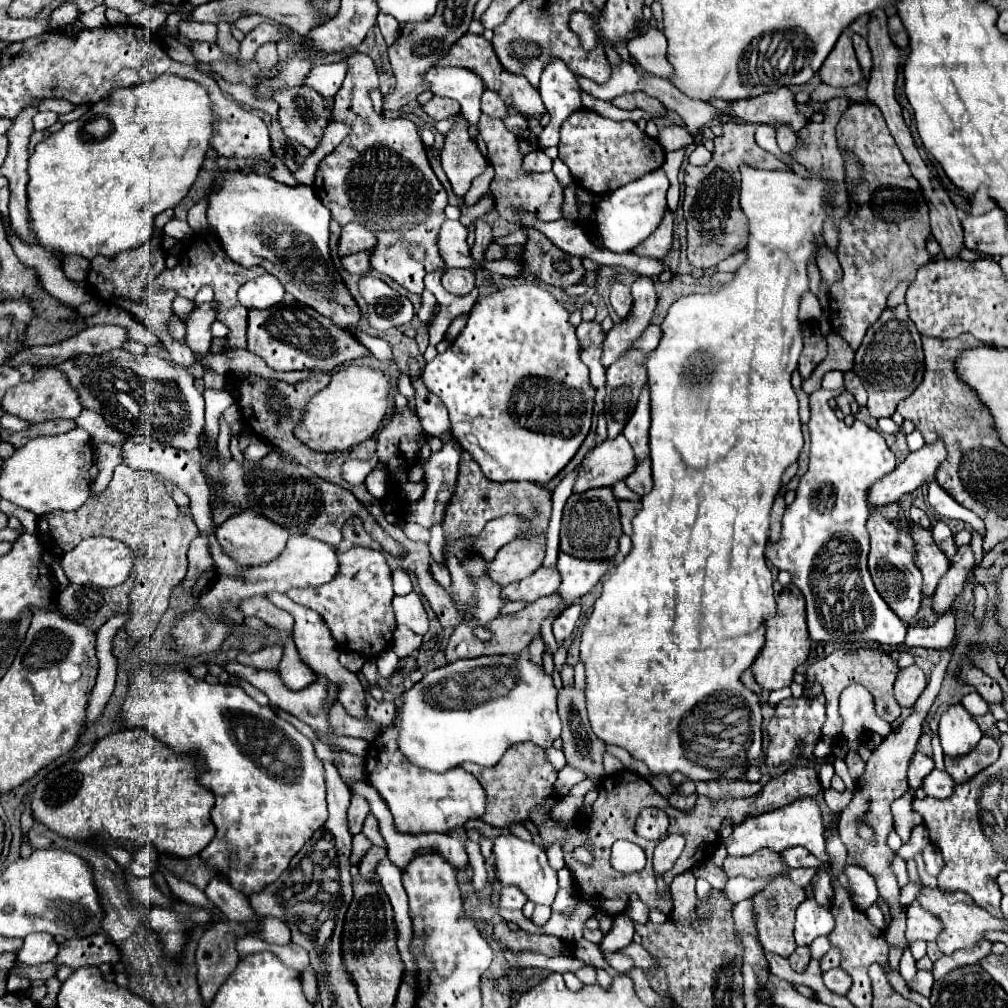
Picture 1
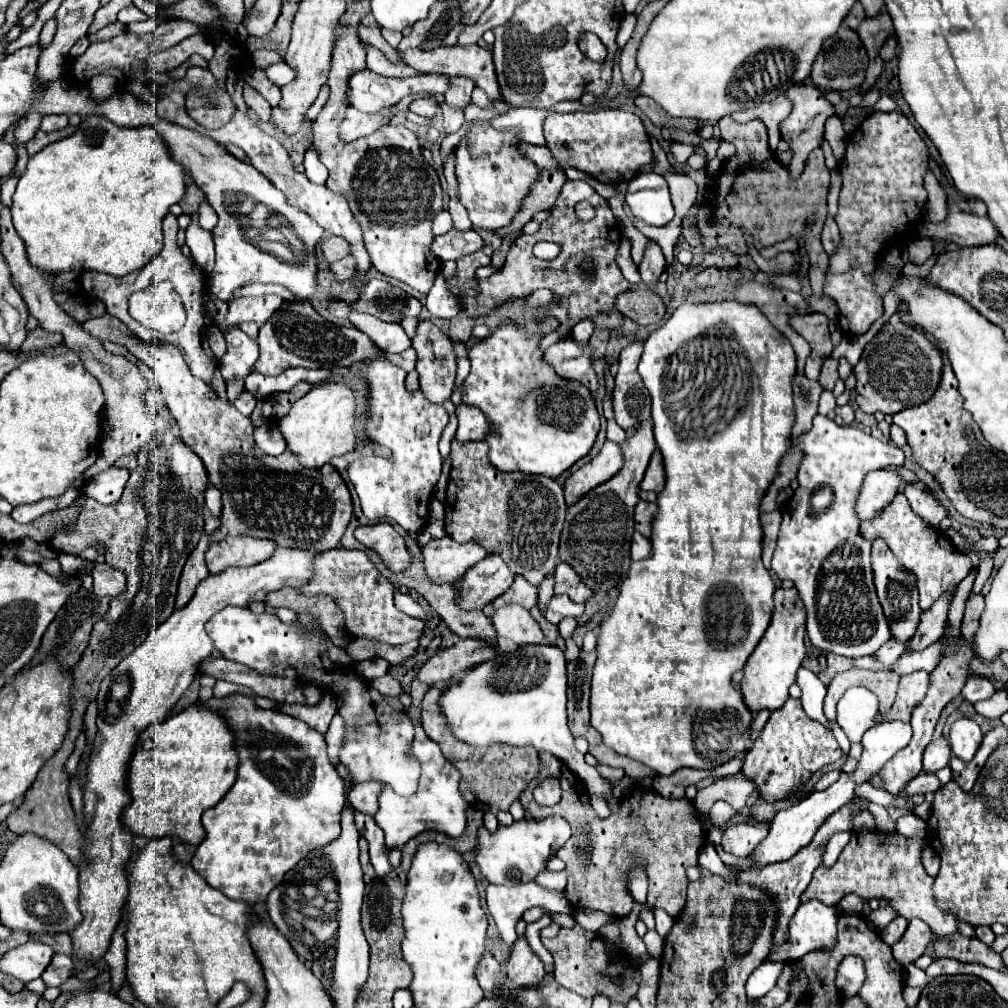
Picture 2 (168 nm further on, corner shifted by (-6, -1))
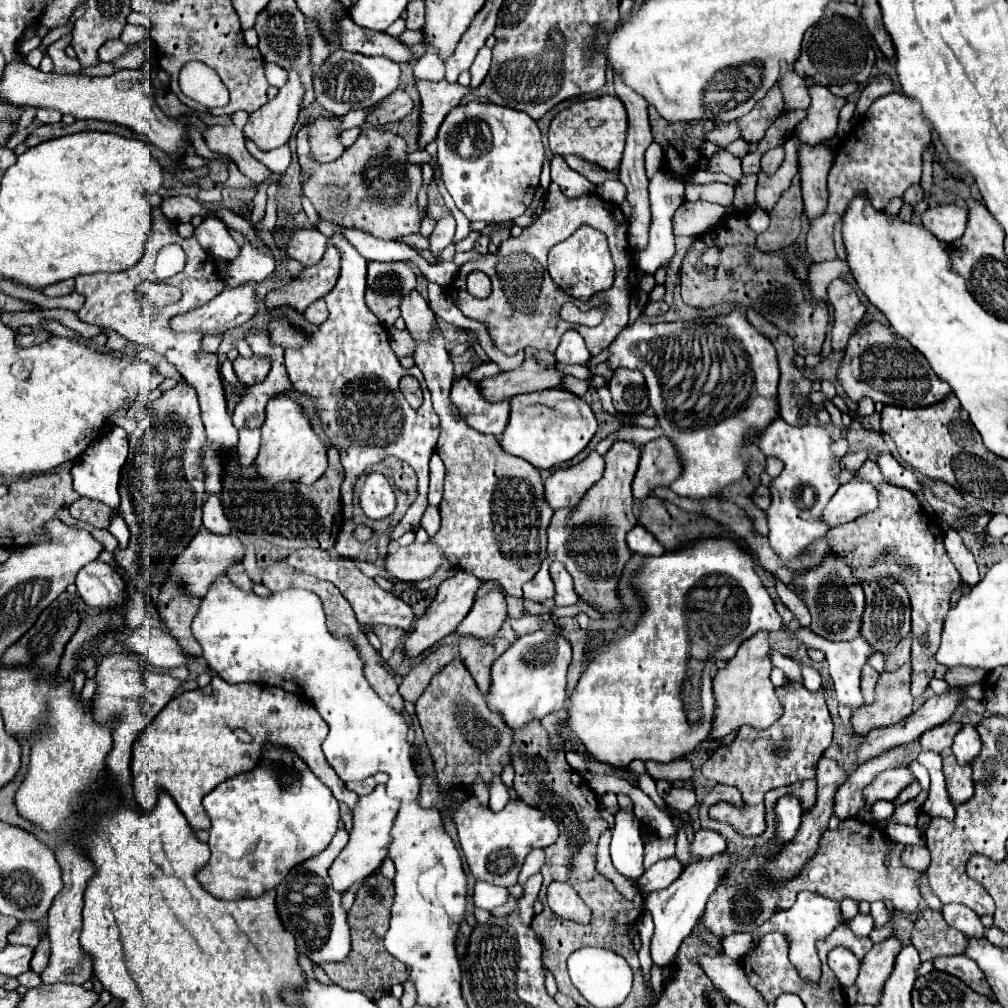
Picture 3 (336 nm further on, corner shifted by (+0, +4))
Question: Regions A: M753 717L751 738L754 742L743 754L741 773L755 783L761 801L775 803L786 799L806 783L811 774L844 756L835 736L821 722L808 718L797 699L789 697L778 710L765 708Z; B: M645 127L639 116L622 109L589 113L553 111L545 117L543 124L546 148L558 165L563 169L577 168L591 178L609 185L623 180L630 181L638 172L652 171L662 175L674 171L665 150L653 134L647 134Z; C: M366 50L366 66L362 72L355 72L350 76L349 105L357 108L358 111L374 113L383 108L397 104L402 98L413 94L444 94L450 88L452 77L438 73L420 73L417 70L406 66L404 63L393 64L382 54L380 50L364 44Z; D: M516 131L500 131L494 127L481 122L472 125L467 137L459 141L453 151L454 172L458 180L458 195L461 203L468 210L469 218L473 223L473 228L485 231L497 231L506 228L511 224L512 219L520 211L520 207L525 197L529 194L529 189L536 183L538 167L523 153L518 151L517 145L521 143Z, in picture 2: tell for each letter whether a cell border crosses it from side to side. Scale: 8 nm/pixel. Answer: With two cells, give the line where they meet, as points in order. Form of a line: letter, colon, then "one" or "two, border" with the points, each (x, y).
A: two, border (772, 711), (764, 726), (754, 740)
B: two, border (648, 134), (653, 159), (651, 163), (643, 166), (638, 171)
C: two, border (367, 69), (385, 76), (412, 76), (419, 73)
D: one

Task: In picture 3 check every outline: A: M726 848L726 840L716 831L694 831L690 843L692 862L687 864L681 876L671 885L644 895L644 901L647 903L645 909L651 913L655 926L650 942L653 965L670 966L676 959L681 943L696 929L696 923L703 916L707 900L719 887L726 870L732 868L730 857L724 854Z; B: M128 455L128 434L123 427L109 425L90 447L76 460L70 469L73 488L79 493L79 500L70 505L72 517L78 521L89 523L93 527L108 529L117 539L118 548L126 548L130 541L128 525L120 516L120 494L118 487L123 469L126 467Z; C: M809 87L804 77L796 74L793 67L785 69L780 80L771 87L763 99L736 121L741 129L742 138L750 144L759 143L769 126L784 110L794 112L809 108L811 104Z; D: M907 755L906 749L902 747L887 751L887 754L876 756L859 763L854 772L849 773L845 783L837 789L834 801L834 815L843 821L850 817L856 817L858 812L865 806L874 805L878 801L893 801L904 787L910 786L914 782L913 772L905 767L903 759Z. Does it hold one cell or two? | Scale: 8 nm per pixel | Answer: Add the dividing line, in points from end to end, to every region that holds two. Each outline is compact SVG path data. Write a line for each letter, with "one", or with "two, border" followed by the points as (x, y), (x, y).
A: two, border (723, 853), (720, 852), (708, 859), (692, 862)
B: two, border (80, 497), (87, 496), (100, 500), (111, 510), (108, 528)
C: two, border (779, 81), (782, 95), (784, 109)
D: two, border (902, 767), (892, 767), (883, 770), (861, 790), (863, 799), (867, 804)

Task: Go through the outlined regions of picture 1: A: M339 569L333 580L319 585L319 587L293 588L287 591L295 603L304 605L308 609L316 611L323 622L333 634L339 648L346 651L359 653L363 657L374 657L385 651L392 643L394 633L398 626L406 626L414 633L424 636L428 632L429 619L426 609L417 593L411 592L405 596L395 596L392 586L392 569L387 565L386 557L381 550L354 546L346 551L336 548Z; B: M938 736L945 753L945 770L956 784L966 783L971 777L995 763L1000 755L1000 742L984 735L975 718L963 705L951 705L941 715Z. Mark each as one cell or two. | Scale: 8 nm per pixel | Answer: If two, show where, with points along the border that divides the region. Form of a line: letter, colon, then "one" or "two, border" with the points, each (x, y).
A: two, border (394, 595), (390, 605), (398, 625)
B: two, border (983, 734), (969, 752), (960, 756), (945, 755)

